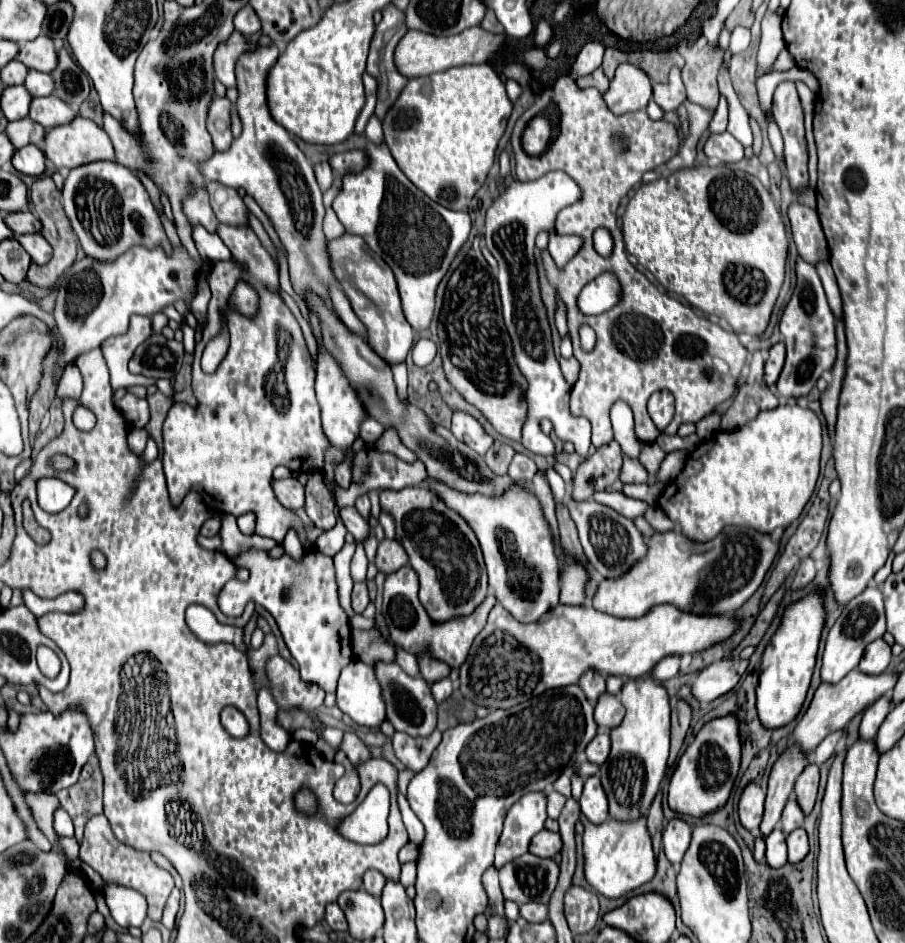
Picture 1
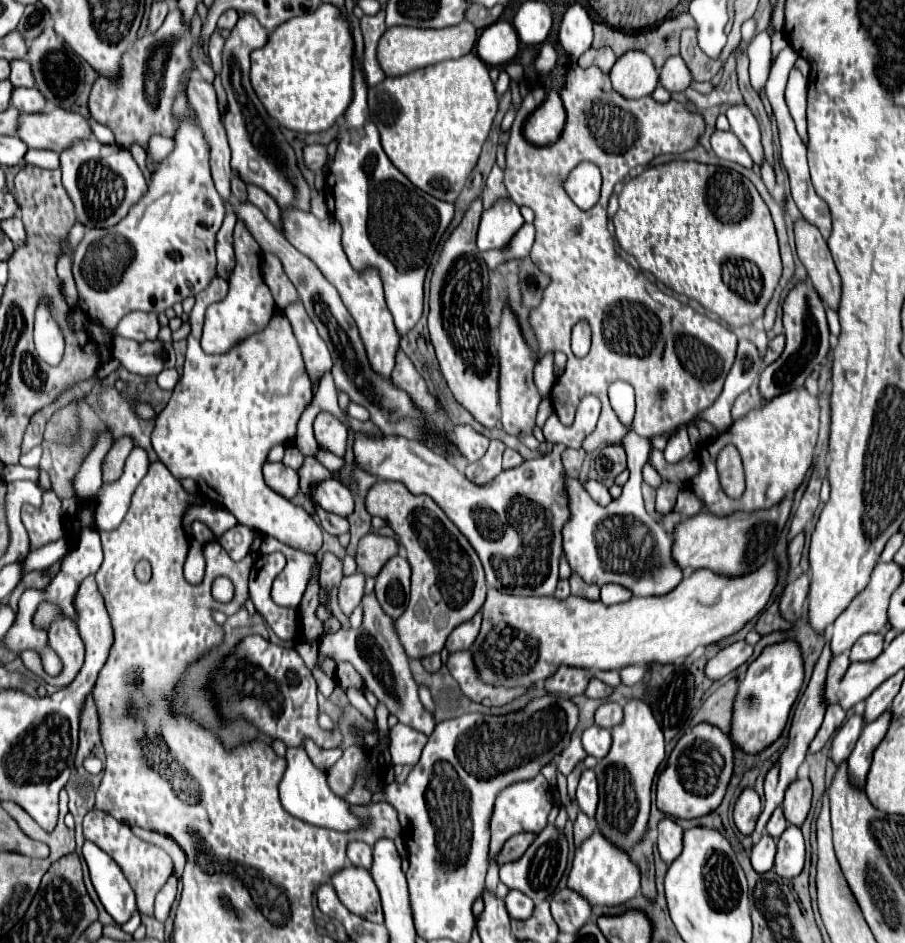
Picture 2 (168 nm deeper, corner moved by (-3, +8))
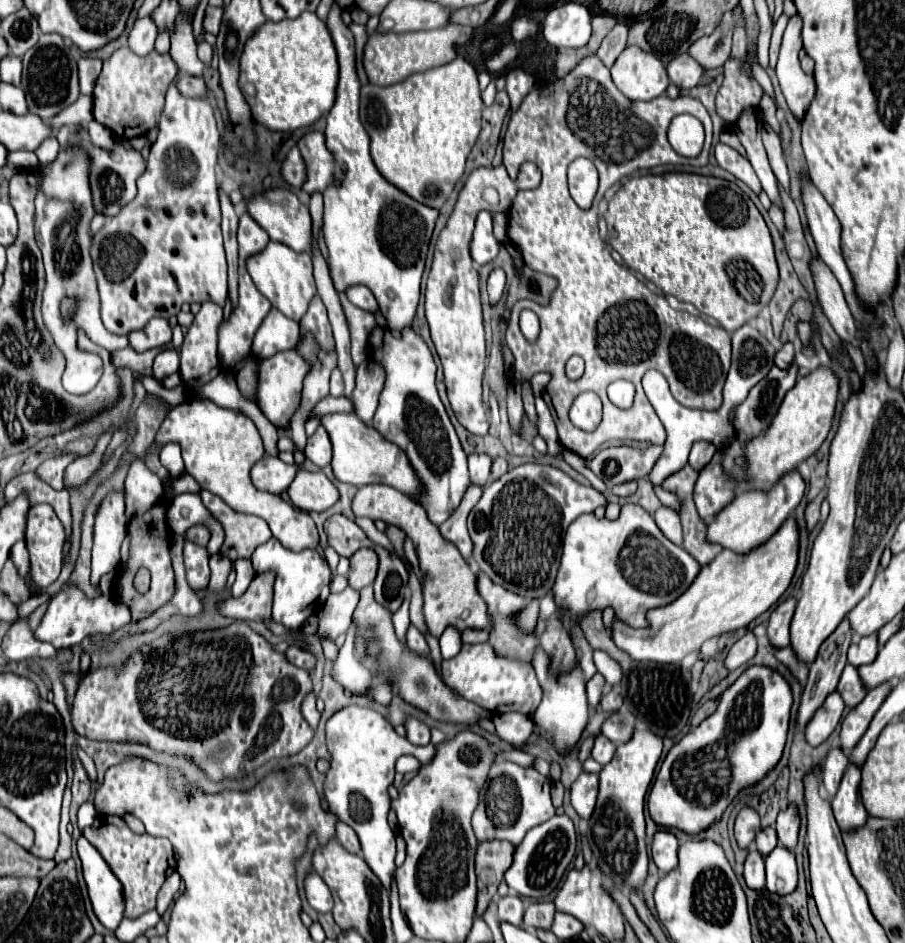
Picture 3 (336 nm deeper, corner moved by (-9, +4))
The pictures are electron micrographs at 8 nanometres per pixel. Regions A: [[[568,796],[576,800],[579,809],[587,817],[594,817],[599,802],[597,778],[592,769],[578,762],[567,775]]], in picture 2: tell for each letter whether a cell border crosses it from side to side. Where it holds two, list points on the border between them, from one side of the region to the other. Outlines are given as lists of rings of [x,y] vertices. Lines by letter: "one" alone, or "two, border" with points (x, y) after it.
A: two, border (585, 768), (579, 776), (573, 798)

